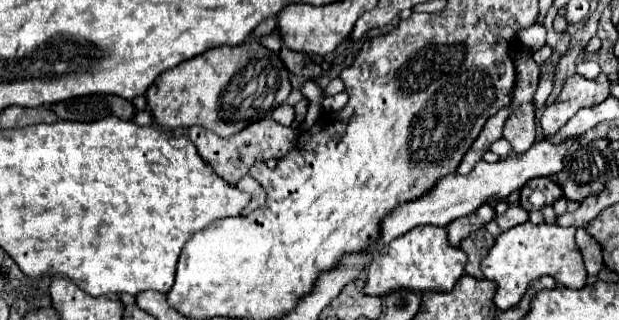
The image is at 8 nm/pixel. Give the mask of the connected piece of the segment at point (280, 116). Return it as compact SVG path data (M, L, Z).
M279 105L275 111L273 111L273 119L281 125L291 125L293 119L295 119L295 109L291 105Z

